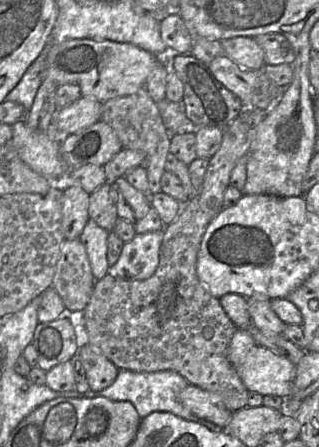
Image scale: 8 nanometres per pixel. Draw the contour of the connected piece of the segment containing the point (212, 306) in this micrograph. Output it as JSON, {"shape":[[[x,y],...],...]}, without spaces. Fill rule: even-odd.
{"shape":[[[244,108],[224,130],[221,145],[209,160],[201,190],[190,196],[177,218],[164,227],[159,263],[154,274],[145,280],[123,280],[107,273],[102,279],[96,280],[89,303],[83,311],[86,342],[97,347],[119,370],[175,371],[189,384],[217,394],[231,412],[247,407],[249,394],[236,367],[228,359],[229,344],[238,328],[224,311],[220,299],[212,296],[200,281],[197,257],[208,225],[223,209],[223,198],[230,184],[231,172],[238,160],[247,156],[259,125],[268,112]]]}

